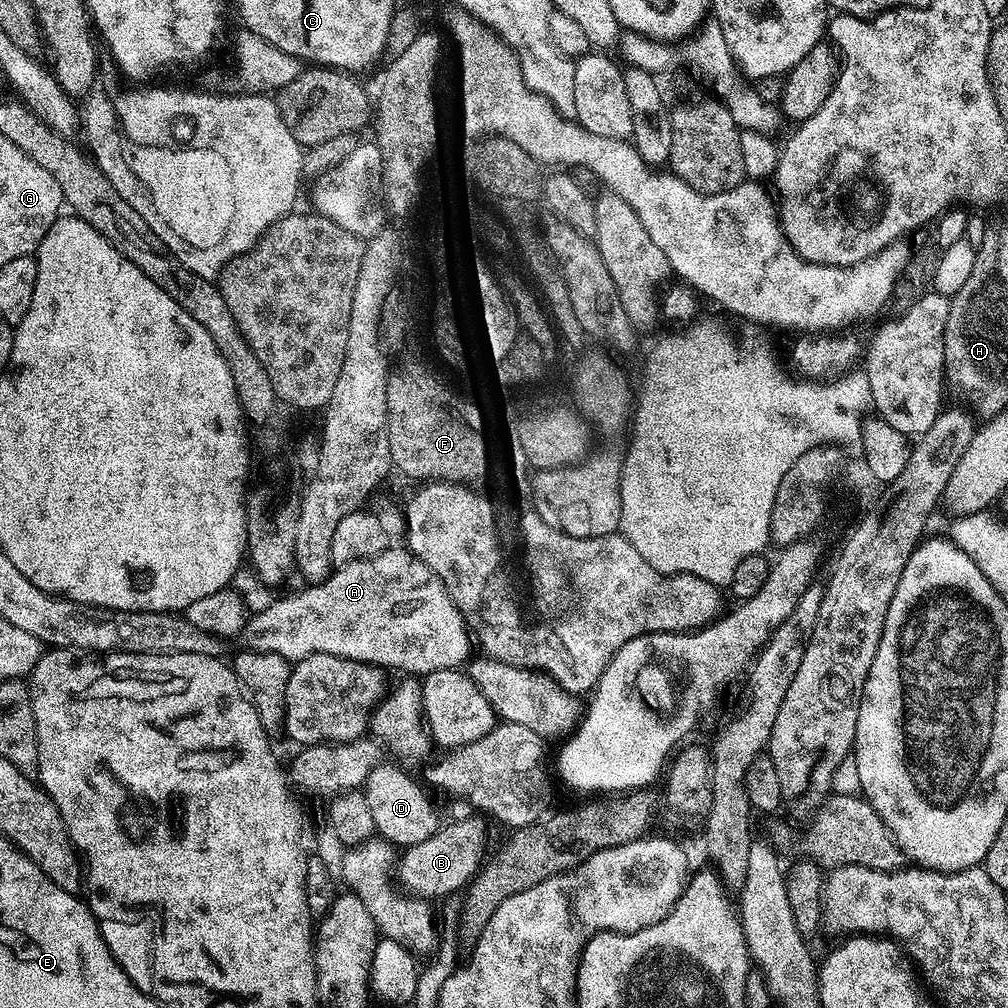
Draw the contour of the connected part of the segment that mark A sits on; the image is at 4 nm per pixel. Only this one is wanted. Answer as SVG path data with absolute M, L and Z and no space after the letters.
M389 546L384 551L376 556L371 556L365 560L358 562L350 562L346 566L336 568L328 577L320 584L308 584L304 586L301 592L296 592L293 596L284 596L281 600L273 599L267 607L260 611L255 611L249 615L244 621L244 631L242 633L243 647L249 652L269 652L270 654L278 654L282 658L286 658L289 662L295 662L306 658L310 654L334 654L341 656L347 660L357 660L360 664L369 666L377 666L381 664L384 668L397 668L400 674L411 674L417 678L423 678L429 672L437 672L443 668L455 668L463 665L469 659L468 640L470 644L470 629L464 620L460 617L460 612L457 611L451 599L444 591L444 587L436 579L431 571L416 559L412 554L406 551L403 547L395 548Z

